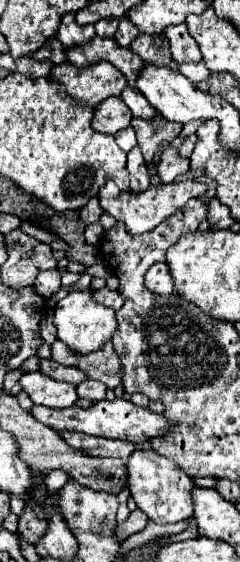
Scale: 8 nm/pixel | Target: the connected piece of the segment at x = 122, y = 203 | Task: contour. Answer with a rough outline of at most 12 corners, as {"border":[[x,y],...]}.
{"border":[[106,180],[100,206],[130,234],[156,228],[206,184],[158,184],[138,194]]}

